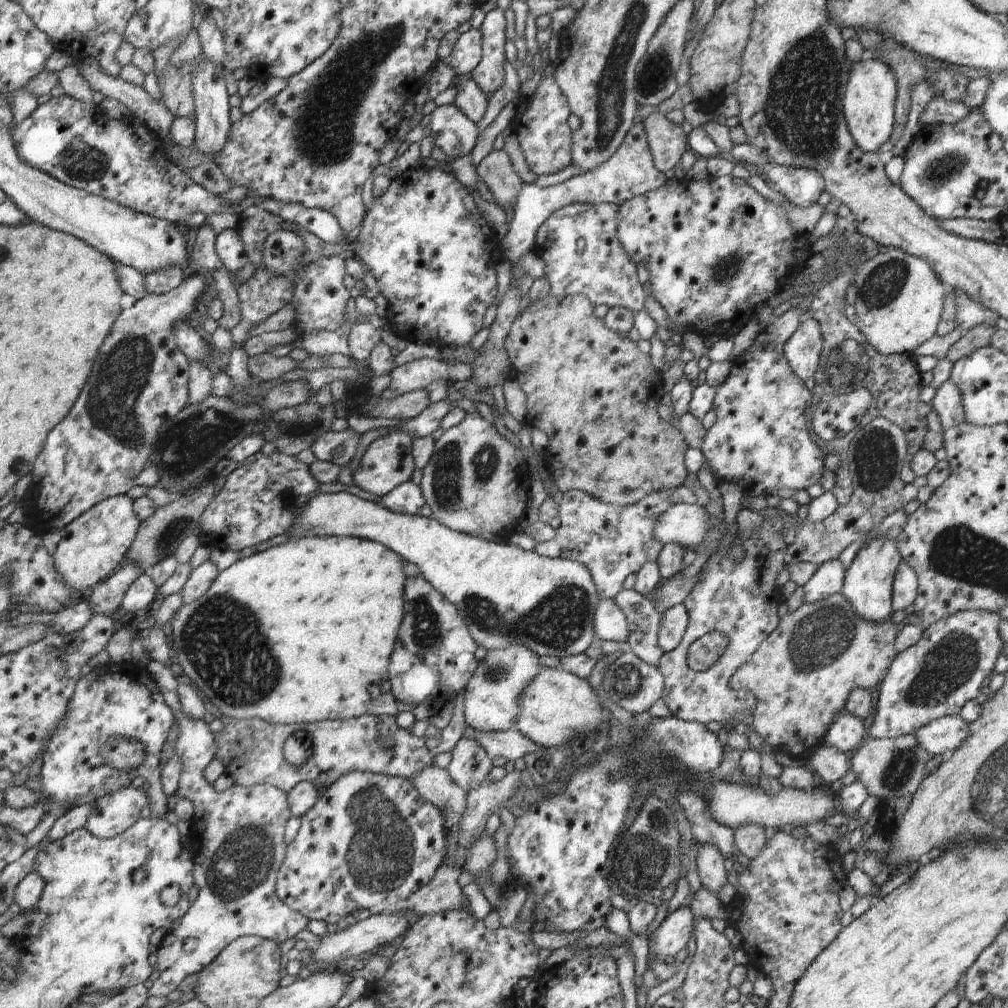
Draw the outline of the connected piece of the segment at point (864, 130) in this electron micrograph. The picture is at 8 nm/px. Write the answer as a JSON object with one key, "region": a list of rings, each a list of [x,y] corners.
{"region":[[[867,55],[863,60],[851,63],[843,96],[843,115],[859,149],[867,153],[878,153],[879,147],[889,140],[895,125],[897,92],[895,74],[884,61]]]}

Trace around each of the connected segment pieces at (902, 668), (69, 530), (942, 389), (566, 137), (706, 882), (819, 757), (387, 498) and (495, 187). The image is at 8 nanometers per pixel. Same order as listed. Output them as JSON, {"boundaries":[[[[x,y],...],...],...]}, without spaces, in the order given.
{"boundaries":[[[[967,610],[958,611],[941,618],[923,629],[922,636],[914,646],[896,655],[888,674],[878,686],[876,716],[868,729],[872,739],[893,739],[902,735],[913,735],[919,728],[943,716],[959,716],[966,702],[979,700],[984,680],[994,671],[994,663],[1005,642],[999,633],[1001,616],[998,611]]],[[[127,495],[107,498],[90,507],[90,510],[75,518],[61,530],[62,540],[60,540],[55,554],[51,557],[57,570],[57,577],[60,577],[73,592],[81,595],[86,588],[94,588],[124,564],[125,554],[132,546],[141,523],[141,520],[135,515],[133,504],[134,500]]],[[[950,379],[935,389],[930,405],[940,417],[944,430],[966,422],[961,392]]],[[[553,75],[540,79],[536,90],[530,97],[519,96],[516,118],[509,128],[517,135],[521,150],[528,166],[534,174],[546,176],[554,174],[572,164],[572,133],[568,124],[571,109],[566,95],[560,90]]],[[[708,843],[699,845],[696,864],[700,877],[697,880],[701,881],[702,887],[710,889],[710,892],[717,895],[718,890],[728,883],[724,867],[725,858],[715,846]]],[[[820,746],[810,754],[808,766],[818,779],[832,783],[840,780],[851,768],[850,756],[832,747]]],[[[411,480],[396,486],[382,497],[381,504],[390,512],[403,515],[419,515],[425,498],[419,485]]],[[[504,148],[499,151],[493,149],[476,170],[479,180],[488,186],[494,203],[505,212],[515,207],[524,182],[514,171]]]]}

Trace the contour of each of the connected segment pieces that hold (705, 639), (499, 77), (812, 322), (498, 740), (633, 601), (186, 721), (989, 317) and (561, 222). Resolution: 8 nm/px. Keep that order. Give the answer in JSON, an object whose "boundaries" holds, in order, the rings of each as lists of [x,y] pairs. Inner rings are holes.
{"boundaries":[[[[712,631],[695,640],[687,650],[687,665],[696,672],[708,670],[724,652],[727,638],[718,631]]],[[[496,7],[486,13],[479,28],[483,38],[483,55],[470,76],[488,100],[504,84],[504,64],[507,62],[504,54],[504,44],[507,41],[505,26],[504,12]]],[[[810,318],[801,322],[783,349],[784,356],[796,376],[803,381],[816,376],[823,349],[823,336],[816,319]]],[[[467,726],[463,734],[478,741],[491,759],[502,756],[508,761],[515,761],[526,754],[547,749],[514,730],[483,733]]],[[[623,588],[612,600],[622,609],[628,621],[627,651],[657,668],[663,655],[657,643],[657,634],[664,610],[657,607],[652,596],[642,596],[634,589]]],[[[150,661],[146,669],[173,710],[178,725],[175,754],[182,761],[182,772],[175,794],[193,804],[189,838],[193,845],[193,884],[199,890],[178,928],[167,932],[152,958],[155,975],[147,983],[149,998],[164,998],[176,990],[186,976],[206,968],[237,938],[258,935],[278,944],[307,928],[309,920],[286,906],[275,891],[277,872],[287,849],[284,827],[291,817],[287,793],[268,783],[251,787],[234,784],[217,792],[203,775],[216,756],[215,734],[203,719],[189,717],[182,710],[177,676],[168,663]],[[186,938],[196,940],[196,948],[190,953],[182,950]]],[[[954,289],[952,292],[955,294],[957,302],[956,329],[960,329],[962,334],[965,334],[976,325],[998,327],[998,320],[1000,320],[998,314],[988,307],[974,302],[969,295],[958,289]]],[[[574,203],[555,210],[540,226],[535,236],[534,251],[545,263],[545,276],[550,283],[549,294],[555,297],[584,295],[594,305],[606,304],[609,308],[624,307],[634,317],[634,327],[644,340],[650,340],[657,333],[657,324],[644,307],[646,299],[642,285],[638,281],[636,265],[623,249],[617,237],[617,216],[619,205],[600,203],[589,205]]]]}

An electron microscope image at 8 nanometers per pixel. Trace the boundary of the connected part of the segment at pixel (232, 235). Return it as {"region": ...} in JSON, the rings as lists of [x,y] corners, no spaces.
{"region":[[[224,229],[217,235],[215,251],[230,274],[237,273],[248,260],[243,240],[236,229]]]}

